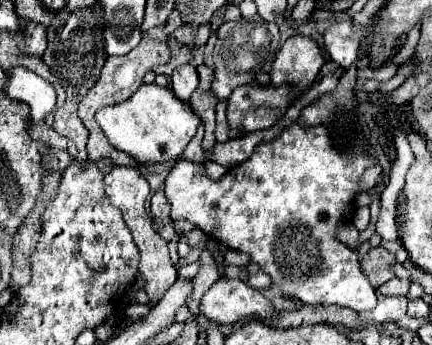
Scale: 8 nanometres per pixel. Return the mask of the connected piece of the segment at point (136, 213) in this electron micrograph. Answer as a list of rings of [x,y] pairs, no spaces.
[[[114,167],[104,177],[104,185],[106,185],[106,195],[122,211],[122,217],[134,235],[134,243],[140,249],[140,273],[146,279],[146,293],[150,295],[152,301],[158,301],[162,293],[176,281],[176,267],[170,261],[168,243],[156,233],[156,229],[152,227],[152,219],[148,217],[144,207],[148,197],[148,181],[132,167]]]

